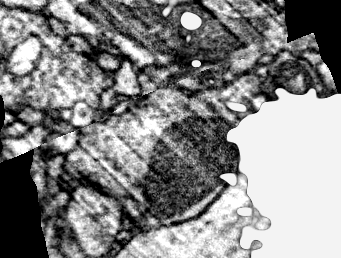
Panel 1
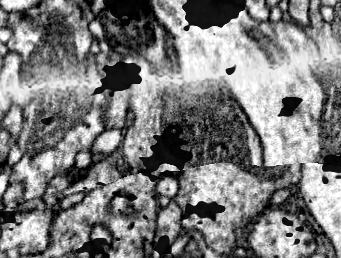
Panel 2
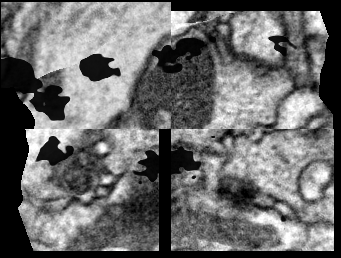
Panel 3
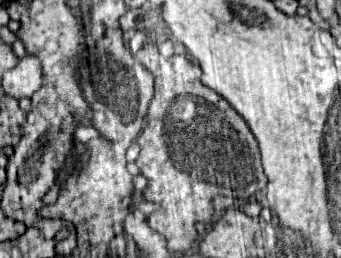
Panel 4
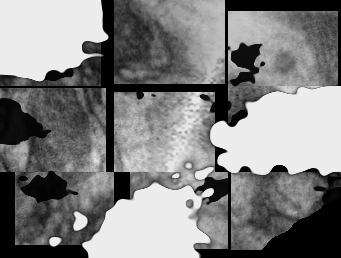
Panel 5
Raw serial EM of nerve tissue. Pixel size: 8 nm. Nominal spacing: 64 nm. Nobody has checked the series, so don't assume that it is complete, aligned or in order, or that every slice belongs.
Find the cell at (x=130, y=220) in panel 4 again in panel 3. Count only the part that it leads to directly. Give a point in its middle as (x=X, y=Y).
(x=302, y=104)

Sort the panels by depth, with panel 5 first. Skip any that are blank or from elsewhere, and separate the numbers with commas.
5, 2, 1, 3, 4

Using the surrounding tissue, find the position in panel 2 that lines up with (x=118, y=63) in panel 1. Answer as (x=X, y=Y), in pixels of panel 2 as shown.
(x=84, y=148)

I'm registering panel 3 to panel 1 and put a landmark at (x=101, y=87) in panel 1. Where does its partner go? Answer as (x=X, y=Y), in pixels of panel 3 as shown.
(x=236, y=158)

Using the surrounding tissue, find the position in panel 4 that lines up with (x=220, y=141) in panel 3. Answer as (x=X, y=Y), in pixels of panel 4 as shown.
(x=133, y=161)

